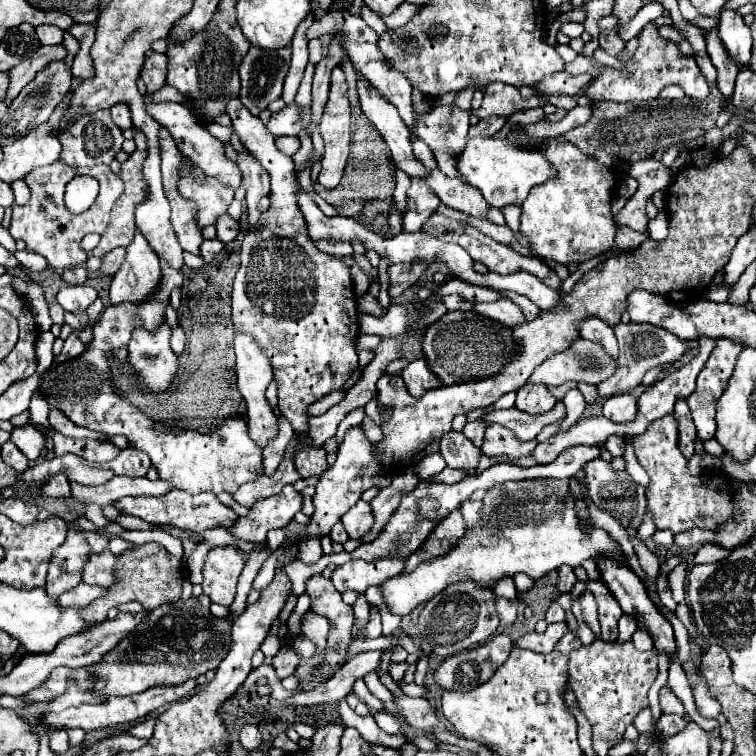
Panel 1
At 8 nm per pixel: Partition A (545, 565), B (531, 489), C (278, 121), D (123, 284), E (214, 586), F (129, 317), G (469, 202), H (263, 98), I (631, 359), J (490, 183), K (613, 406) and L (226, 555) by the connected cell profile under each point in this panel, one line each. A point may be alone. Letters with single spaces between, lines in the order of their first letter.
A B
C
D
E L
F
G
H
I
J
K

